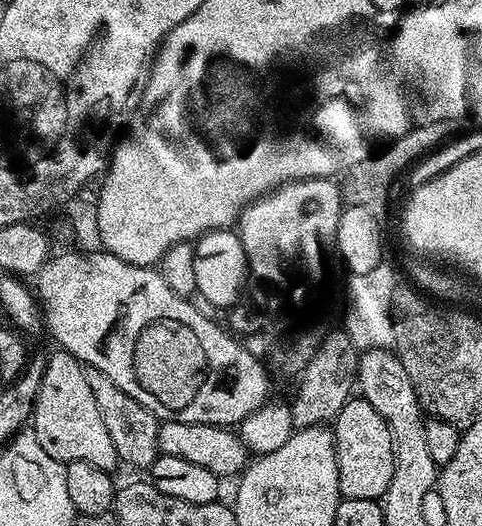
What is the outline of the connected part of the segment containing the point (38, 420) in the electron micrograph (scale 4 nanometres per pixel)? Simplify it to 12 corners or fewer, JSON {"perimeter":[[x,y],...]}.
{"perimeter":[[48,356],[31,430],[60,463],[116,472],[85,367]]}

